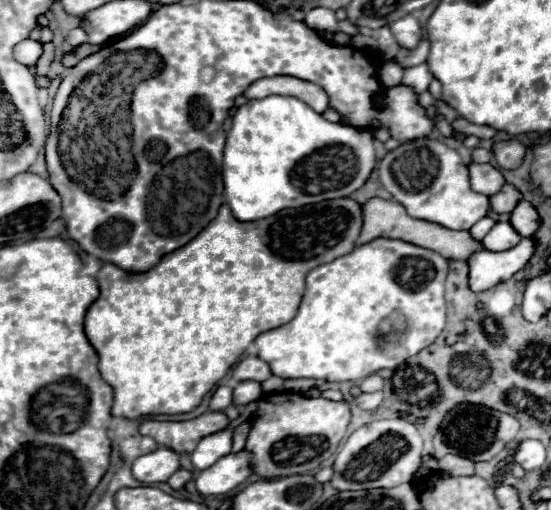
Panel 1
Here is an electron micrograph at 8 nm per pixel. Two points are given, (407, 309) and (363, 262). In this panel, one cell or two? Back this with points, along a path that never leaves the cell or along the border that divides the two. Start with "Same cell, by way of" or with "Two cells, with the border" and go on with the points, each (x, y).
Same cell, by way of (405, 300)

